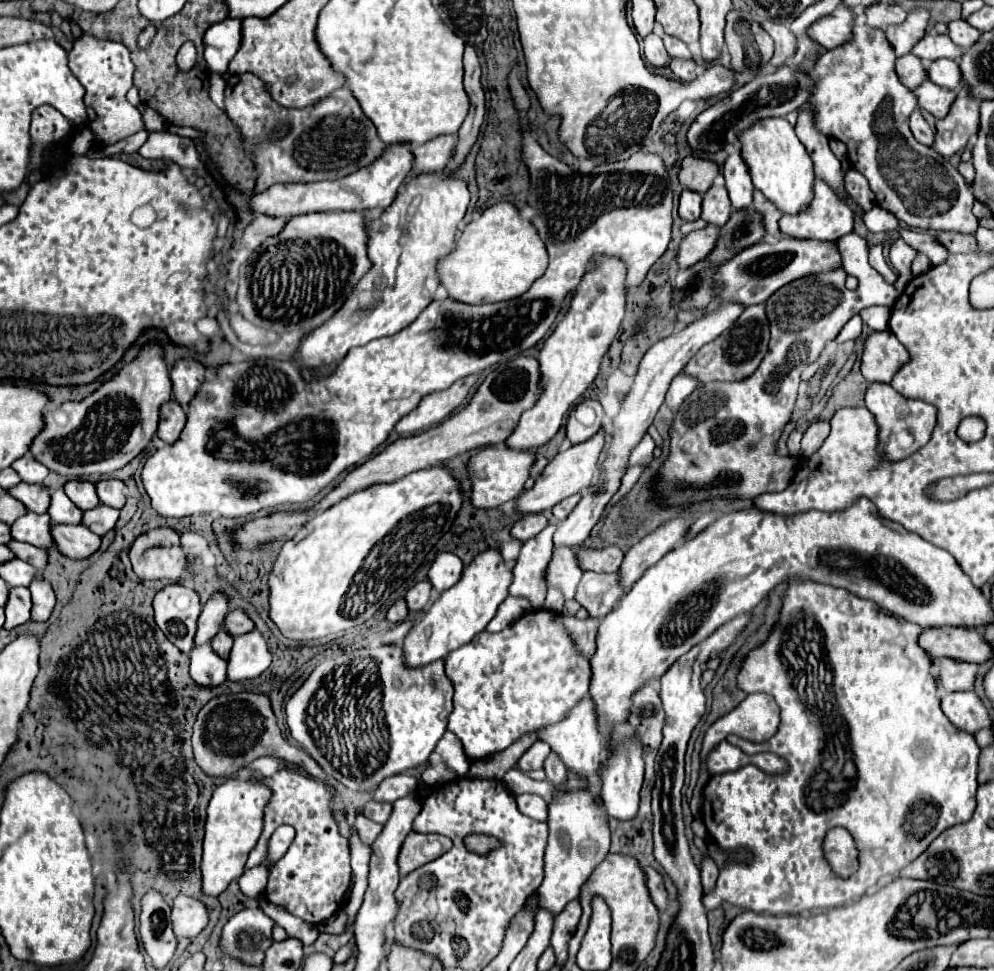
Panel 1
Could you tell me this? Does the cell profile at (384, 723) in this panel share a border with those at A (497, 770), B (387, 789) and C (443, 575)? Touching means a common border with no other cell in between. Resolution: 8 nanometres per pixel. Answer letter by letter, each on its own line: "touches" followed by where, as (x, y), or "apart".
A: apart
B: touches (391, 775)
C: apart

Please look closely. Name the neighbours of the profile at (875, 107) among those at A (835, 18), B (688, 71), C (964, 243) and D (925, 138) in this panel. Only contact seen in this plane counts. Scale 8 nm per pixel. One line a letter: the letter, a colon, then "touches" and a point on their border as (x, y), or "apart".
A: touches (843, 41)
B: apart
C: touches (955, 232)
D: touches (913, 135)

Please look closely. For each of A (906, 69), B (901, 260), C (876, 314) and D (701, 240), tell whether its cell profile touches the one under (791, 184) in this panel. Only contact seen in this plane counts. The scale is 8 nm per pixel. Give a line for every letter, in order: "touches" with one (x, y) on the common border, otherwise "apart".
A: apart
B: apart
C: apart
D: apart

